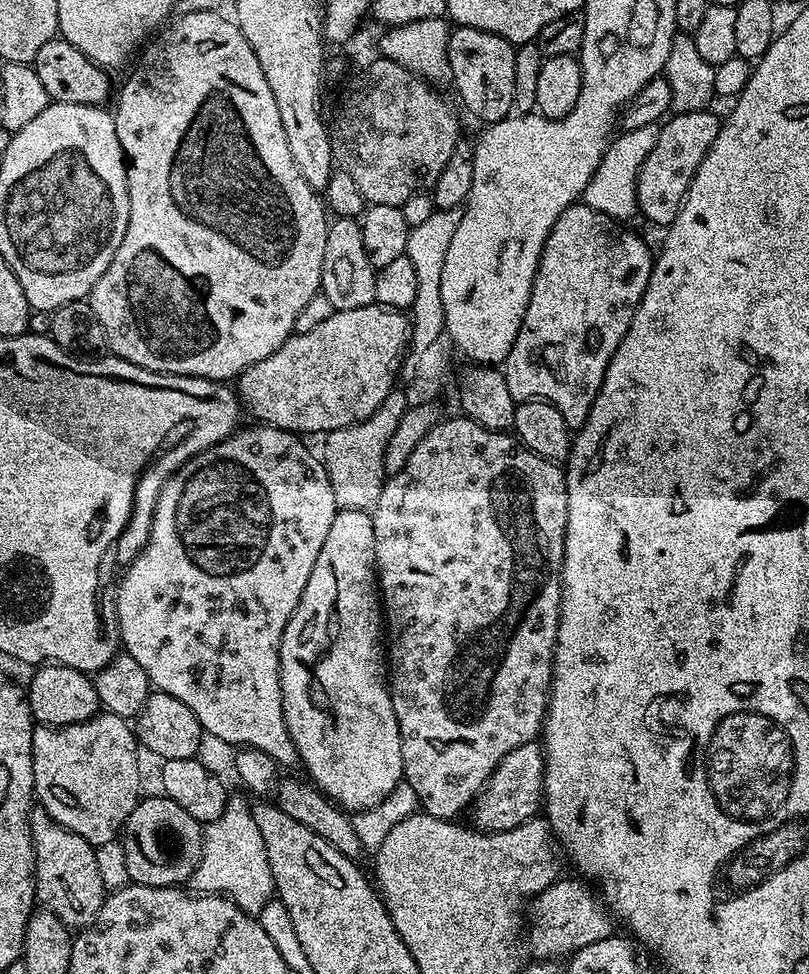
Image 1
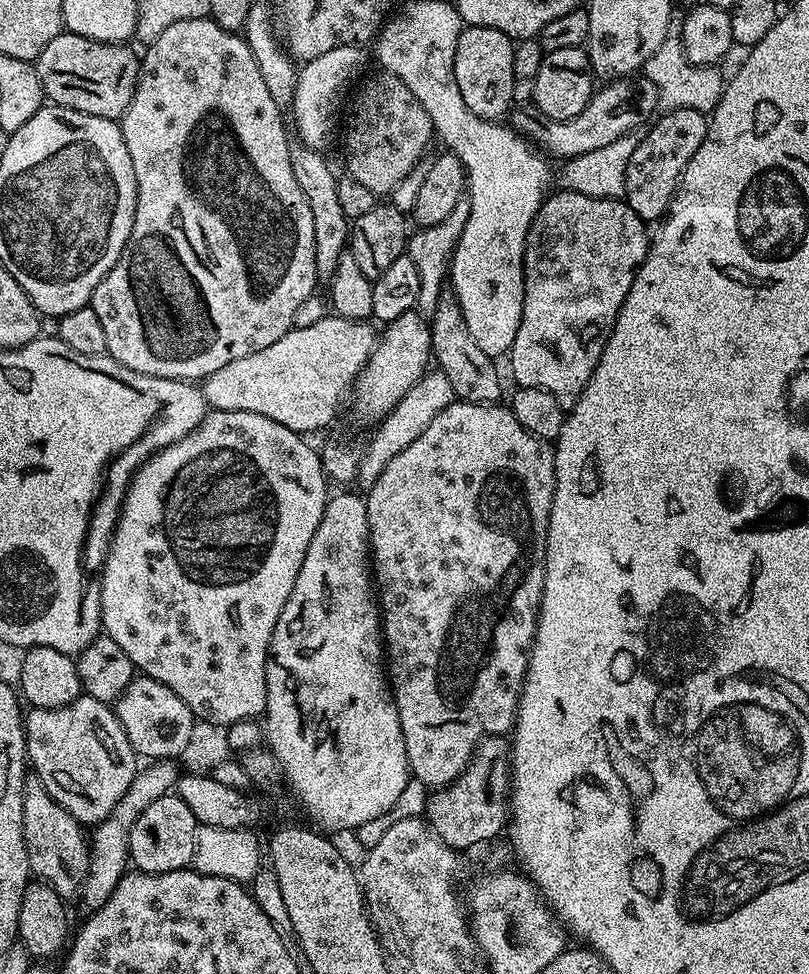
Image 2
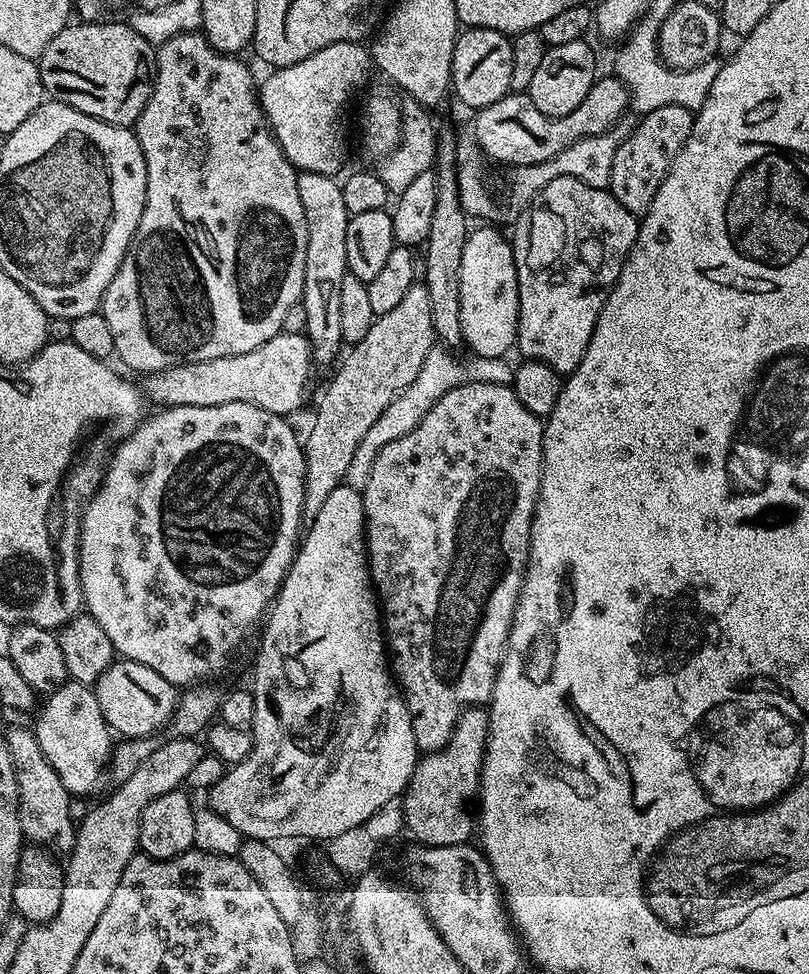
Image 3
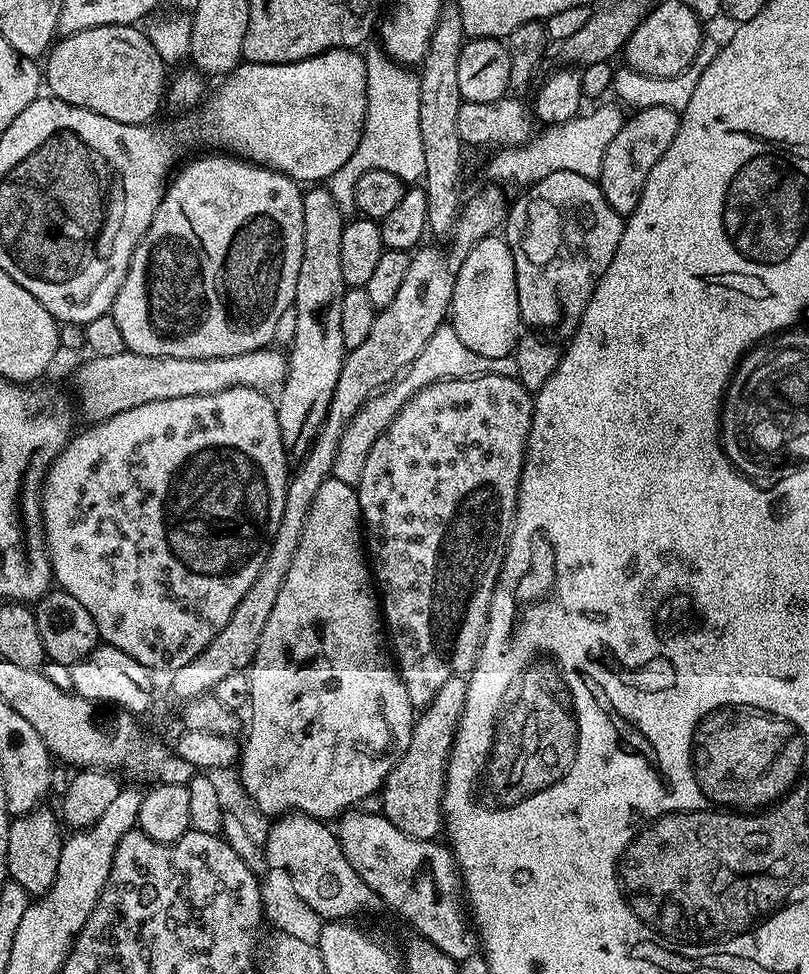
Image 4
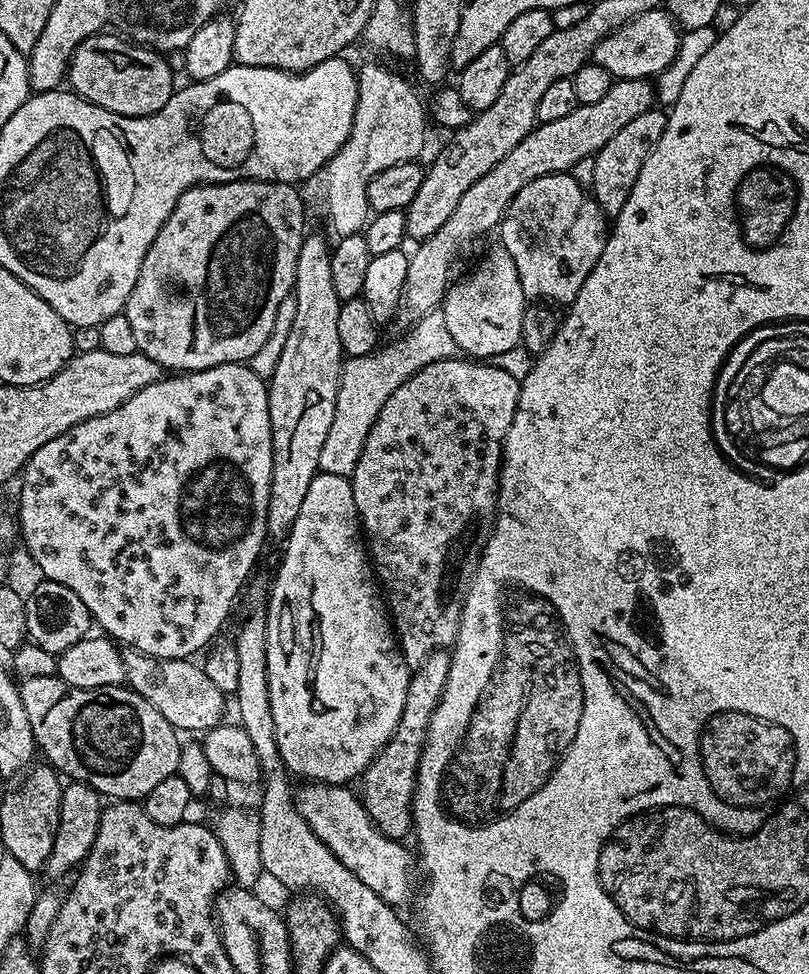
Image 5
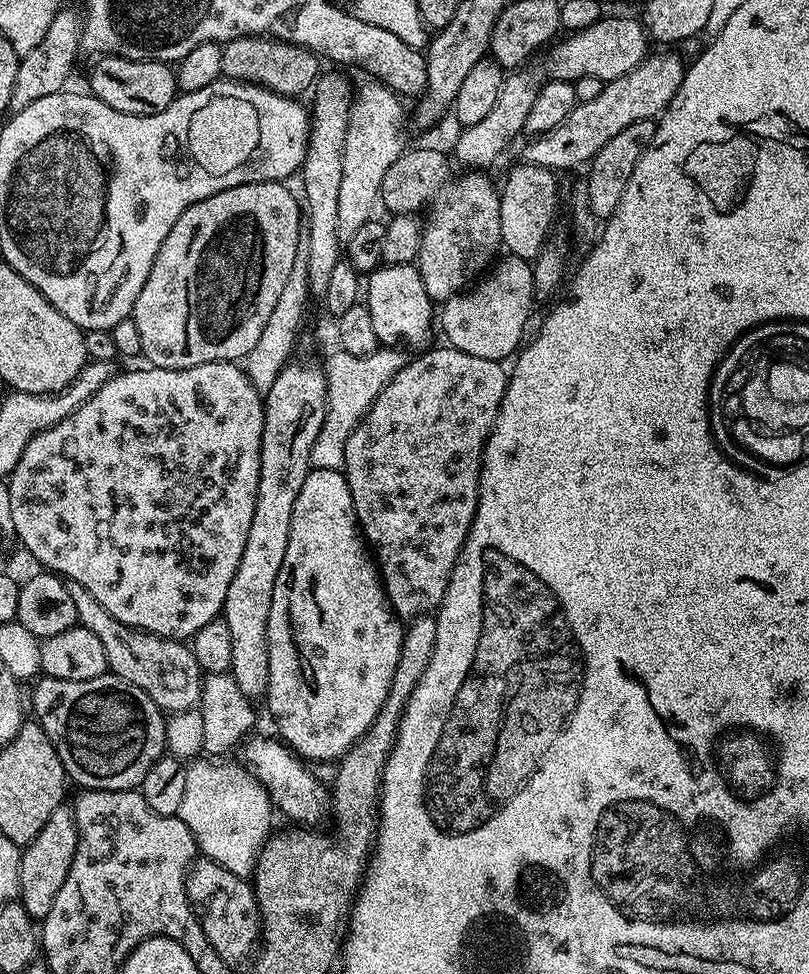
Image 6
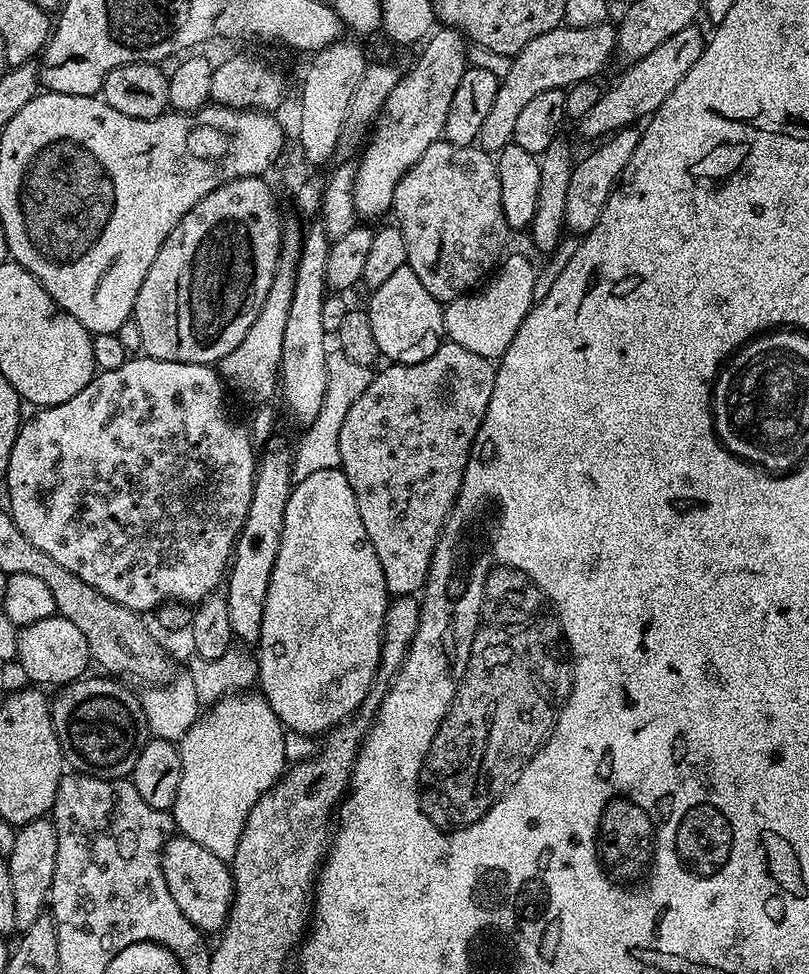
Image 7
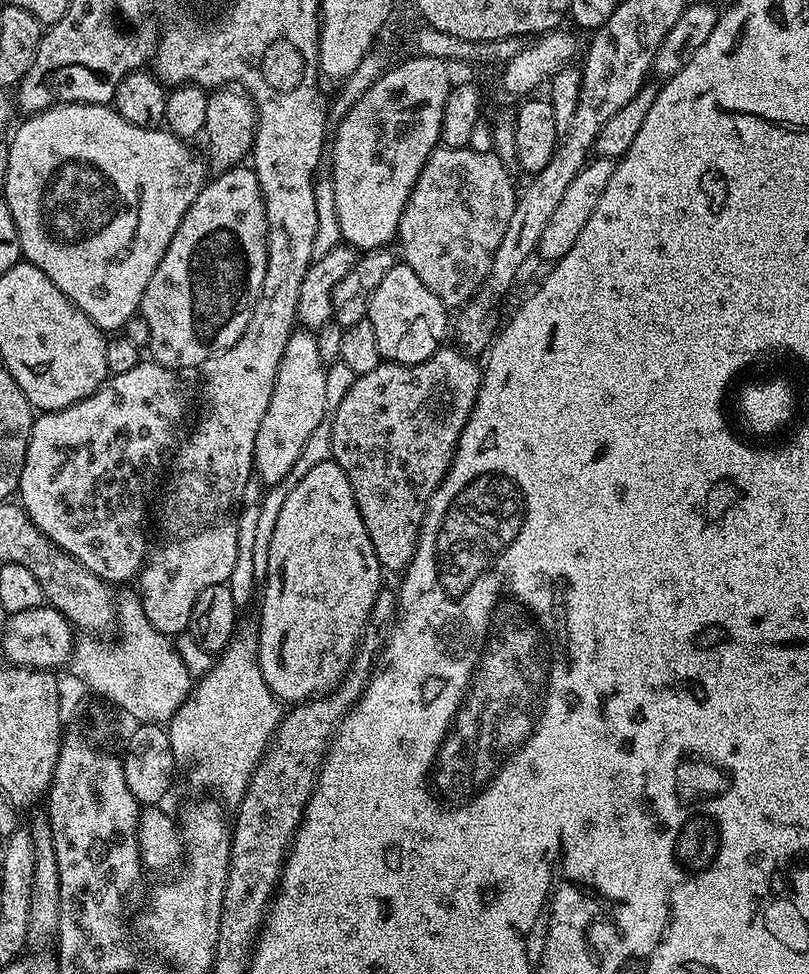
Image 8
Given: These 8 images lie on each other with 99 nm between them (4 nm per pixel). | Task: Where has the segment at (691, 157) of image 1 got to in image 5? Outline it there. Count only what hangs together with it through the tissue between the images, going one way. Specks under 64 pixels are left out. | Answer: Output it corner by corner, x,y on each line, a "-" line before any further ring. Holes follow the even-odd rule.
653,106
646,110
646,114
638,114
602,146
592,157
594,162
594,178
590,185
590,194
598,202
605,216
614,218
626,206
626,198
630,198
630,190
634,190
634,182
638,182
638,170
642,170
642,162
658,146
658,138
662,138
662,130
666,130
668,113
663,107

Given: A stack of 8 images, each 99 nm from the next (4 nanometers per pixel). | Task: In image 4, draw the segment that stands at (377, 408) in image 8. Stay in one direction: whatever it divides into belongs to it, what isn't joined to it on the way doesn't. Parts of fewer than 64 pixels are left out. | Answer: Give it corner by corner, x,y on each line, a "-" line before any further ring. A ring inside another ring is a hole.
467,376
457,380
439,380
420,388
400,407
398,414
386,426
386,430
370,446
370,455
366,457
366,467
362,478
355,485
360,503
362,536
366,541
366,556
370,561
370,571
378,589
378,599
382,609
382,620
390,637
390,648
394,653
394,663
410,694
413,709
423,710
428,703
446,686
452,676
471,672
476,664
476,655
484,641
484,628
488,625
490,598
496,589
496,580
504,565
504,555
508,549
508,539
512,533
512,523
516,517
516,499
520,475
524,465
524,451
528,448
528,435
532,429
533,393
522,387
515,376

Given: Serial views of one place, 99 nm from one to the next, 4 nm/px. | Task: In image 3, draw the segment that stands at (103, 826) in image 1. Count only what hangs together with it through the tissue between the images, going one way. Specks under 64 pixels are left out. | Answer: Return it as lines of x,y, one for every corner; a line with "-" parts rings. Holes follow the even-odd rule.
67,679
63,684
57,684
56,689
47,693
48,700
39,709
40,717
34,723
34,731
36,741
42,750
42,754
46,758
46,762
50,762
50,766
54,766
54,770
58,774
58,778
62,782
62,786
66,786
66,790
76,798
84,796
96,784
100,772
105,771
106,765
112,758
112,750
114,747
114,733
108,727
106,718
102,714
102,706
98,706
98,698
95,691
89,685
80,684
77,680

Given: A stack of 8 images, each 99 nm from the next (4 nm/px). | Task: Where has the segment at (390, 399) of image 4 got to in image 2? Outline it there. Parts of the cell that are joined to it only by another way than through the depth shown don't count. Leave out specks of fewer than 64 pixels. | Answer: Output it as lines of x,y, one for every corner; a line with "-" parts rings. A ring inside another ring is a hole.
439,370
425,372
418,383
410,386
410,390
406,390
406,394
398,402
398,406
394,406
394,410
390,410
390,414
386,414
384,419
375,425
376,433
369,438
368,445
360,452
358,484
361,484
361,489
372,488
374,482
378,482
378,474
386,470
390,458
394,458
398,450
406,450
406,446
410,446
414,438
419,438
426,431
426,426
430,426
430,422
434,422
434,418
438,418
438,414
442,414
442,410
446,410
446,406
453,402
450,378
446,378
446,374

